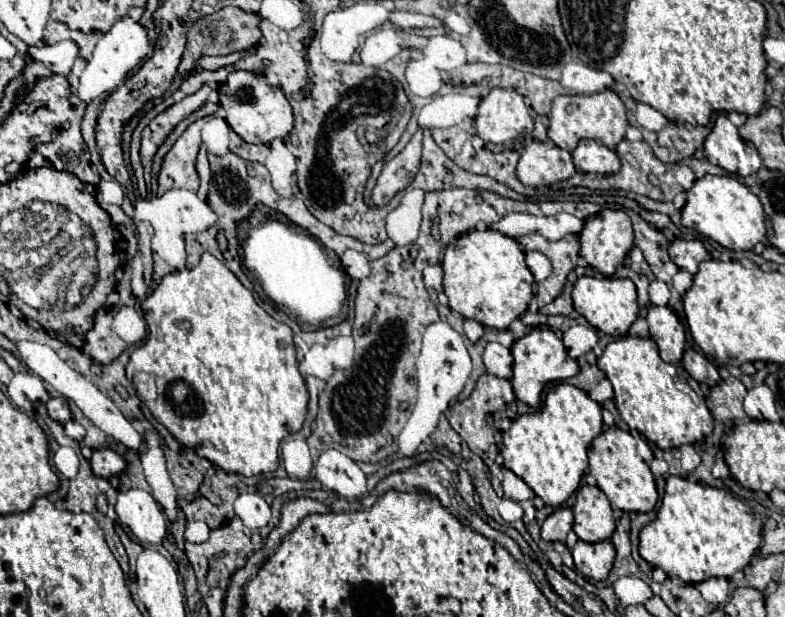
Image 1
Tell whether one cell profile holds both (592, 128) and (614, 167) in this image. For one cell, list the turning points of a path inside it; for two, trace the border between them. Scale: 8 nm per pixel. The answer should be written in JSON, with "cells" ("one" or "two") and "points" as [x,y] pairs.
{"cells":"two","points":[[571,152],[574,151],[582,139],[593,139],[596,143],[604,145],[604,147],[614,149]]}

